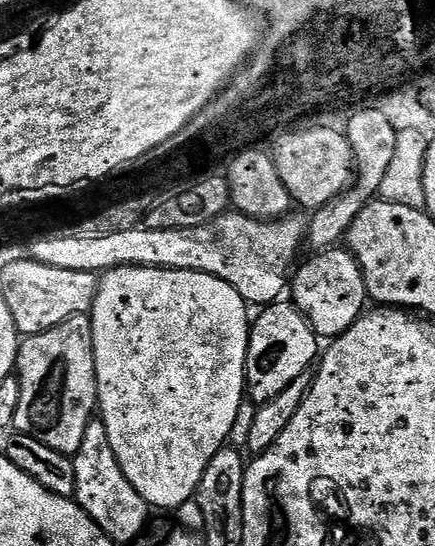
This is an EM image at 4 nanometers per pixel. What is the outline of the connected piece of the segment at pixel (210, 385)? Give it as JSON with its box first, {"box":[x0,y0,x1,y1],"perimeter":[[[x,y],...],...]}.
{"box":[89,266,251,510],"perimeter":[[[125,266],[115,268],[112,272],[102,273],[97,298],[89,313],[93,326],[94,364],[98,382],[97,408],[100,419],[108,431],[109,442],[112,443],[113,452],[117,455],[117,462],[121,466],[122,473],[133,488],[145,498],[150,507],[157,506],[174,510],[192,499],[204,476],[205,467],[209,466],[210,459],[230,439],[233,424],[237,418],[237,410],[245,402],[247,347],[251,333],[251,320],[249,315],[247,316],[247,311],[249,311],[249,305],[241,298],[241,294],[237,294],[237,290],[233,290],[229,282],[213,274],[172,268],[138,268],[138,266]]]}

